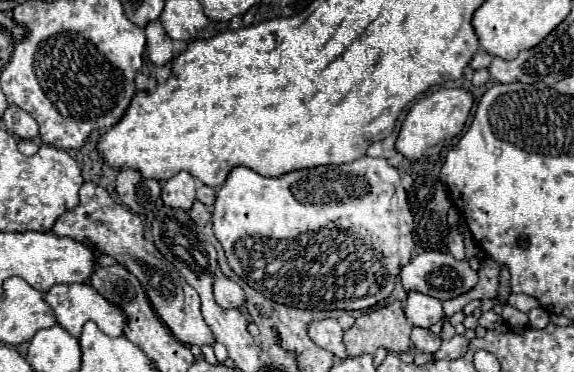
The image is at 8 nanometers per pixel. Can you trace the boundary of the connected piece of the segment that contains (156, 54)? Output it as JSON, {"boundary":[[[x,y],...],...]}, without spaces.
{"boundary":[[[150,21],[150,25],[146,25],[146,51],[154,65],[166,65],[174,57],[172,39],[166,35],[160,21]]]}

